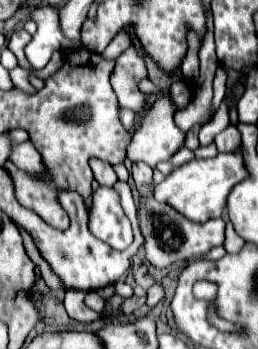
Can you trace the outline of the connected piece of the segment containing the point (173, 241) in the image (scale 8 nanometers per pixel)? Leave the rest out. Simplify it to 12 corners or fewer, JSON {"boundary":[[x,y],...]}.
{"boundary":[[131,165],[147,195],[139,207],[147,259],[155,267],[223,245],[225,221],[193,223],[153,199],[153,169]]}

